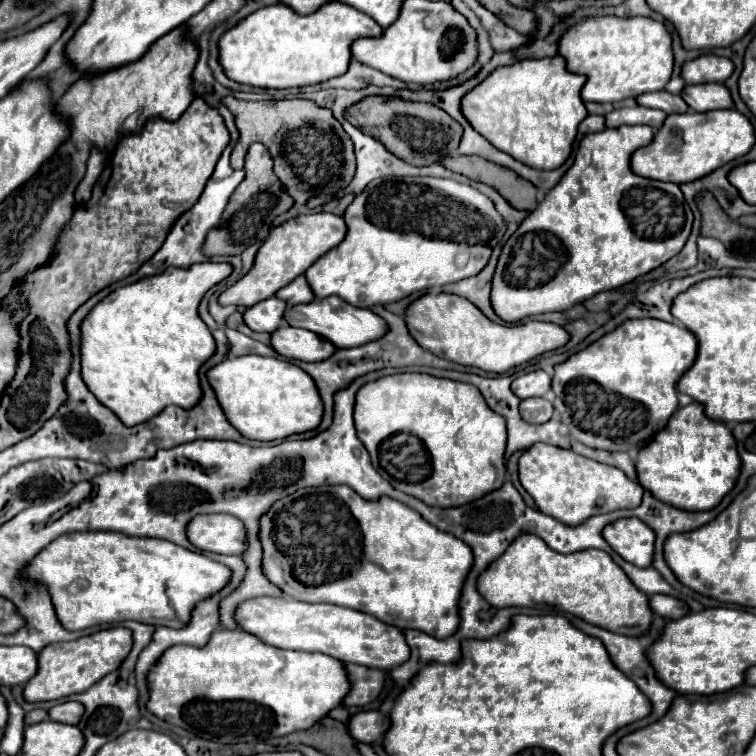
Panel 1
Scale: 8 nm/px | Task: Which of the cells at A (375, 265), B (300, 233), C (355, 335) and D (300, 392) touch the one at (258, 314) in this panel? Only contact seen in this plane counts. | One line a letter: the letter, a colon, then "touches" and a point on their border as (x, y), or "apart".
A: apart
B: touches (261, 301)
C: touches (283, 316)
D: apart

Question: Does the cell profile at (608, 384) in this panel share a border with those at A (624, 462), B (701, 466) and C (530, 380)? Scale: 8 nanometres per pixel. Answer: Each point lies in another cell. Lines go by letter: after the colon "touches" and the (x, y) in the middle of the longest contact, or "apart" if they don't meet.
A: touches (600, 449)
B: touches (658, 431)
C: touches (550, 385)

